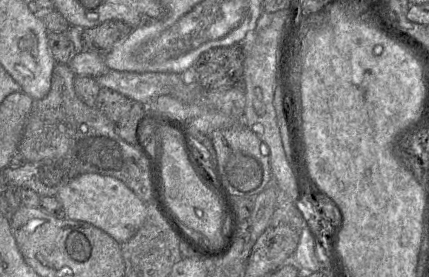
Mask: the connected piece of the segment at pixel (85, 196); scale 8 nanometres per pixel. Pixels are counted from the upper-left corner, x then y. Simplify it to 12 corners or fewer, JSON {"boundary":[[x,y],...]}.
{"boundary":[[81,174],[56,197],[66,217],[119,244],[147,204],[122,181]]}

